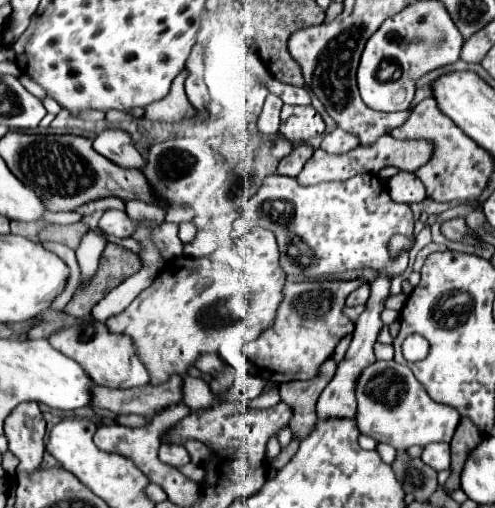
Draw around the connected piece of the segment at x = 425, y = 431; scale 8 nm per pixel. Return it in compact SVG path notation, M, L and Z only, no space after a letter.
M375 361L365 367L355 385L357 397L357 427L361 433L373 437L379 443L387 443L397 451L405 451L411 445L427 445L435 441L451 441L461 415L443 403L435 403L425 395L423 387L409 367L395 361Z

